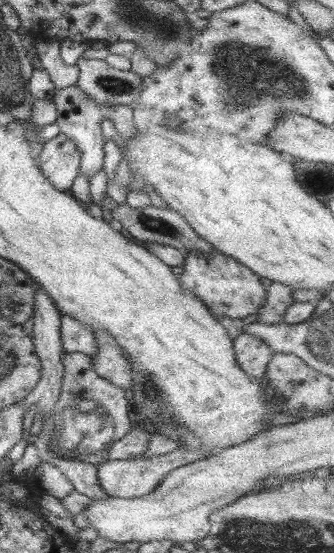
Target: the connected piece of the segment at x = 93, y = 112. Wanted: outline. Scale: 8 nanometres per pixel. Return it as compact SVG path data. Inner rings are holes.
M74 84L66 88L56 89L51 100L56 104L58 118L55 124L59 126L62 134L76 142L81 151L80 174L93 176L104 166L104 146L107 143L102 134L101 124L104 120L104 109L89 98L80 88Z

